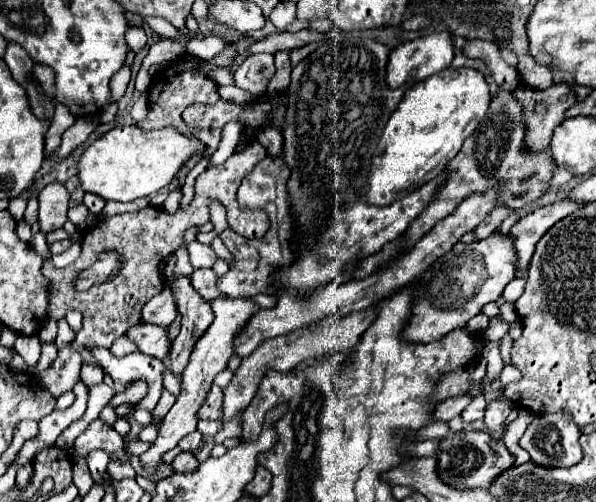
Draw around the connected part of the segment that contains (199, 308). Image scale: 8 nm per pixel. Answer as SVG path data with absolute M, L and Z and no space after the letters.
M180 278L172 284L174 298L178 302L178 312L182 316L182 330L178 338L172 344L172 354L170 354L170 364L172 372L180 374L188 360L190 360L190 350L198 342L198 338L208 330L208 326L214 320L214 312L208 300L202 300L196 290L192 288L188 278Z

